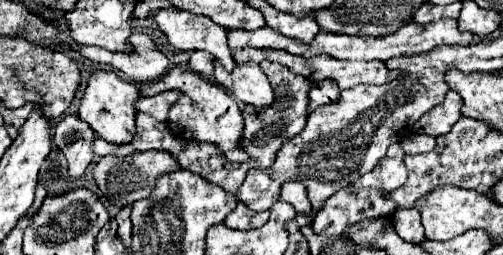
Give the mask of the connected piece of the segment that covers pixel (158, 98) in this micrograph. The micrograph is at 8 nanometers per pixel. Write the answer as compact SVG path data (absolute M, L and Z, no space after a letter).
M167 90L155 96L141 96L139 98L139 112L159 120L159 122L167 122L167 112L171 110L171 104L175 104L175 100L179 100L179 92Z

